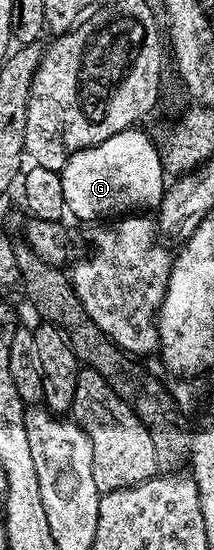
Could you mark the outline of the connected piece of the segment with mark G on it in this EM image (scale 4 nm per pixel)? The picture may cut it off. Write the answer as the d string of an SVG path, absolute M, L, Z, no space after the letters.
M137 126L128 128L119 134L115 134L111 138L107 138L103 142L99 142L95 146L84 148L81 152L77 152L69 158L65 163L65 167L61 169L60 174L61 181L63 182L63 198L67 198L67 212L70 217L74 216L77 220L101 220L97 222L105 222L108 221L105 220L108 216L113 216L112 218L121 218L126 214L141 214L146 210L149 210L145 208L151 208L151 210L157 210L159 208L161 199L163 198L167 187L167 173L165 168L161 165L161 153L155 140L152 140L147 133L140 132L141 130L142 129Z

